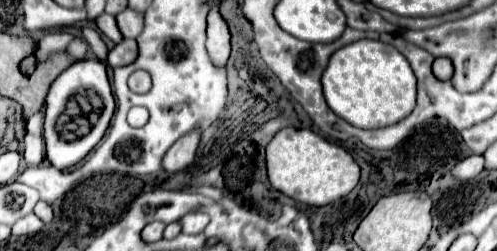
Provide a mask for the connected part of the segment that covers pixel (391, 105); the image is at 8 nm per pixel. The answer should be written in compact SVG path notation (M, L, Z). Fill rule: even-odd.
M361 39L341 47L323 71L323 91L335 115L361 129L379 129L403 121L415 109L417 83L411 65L395 47L373 39Z

